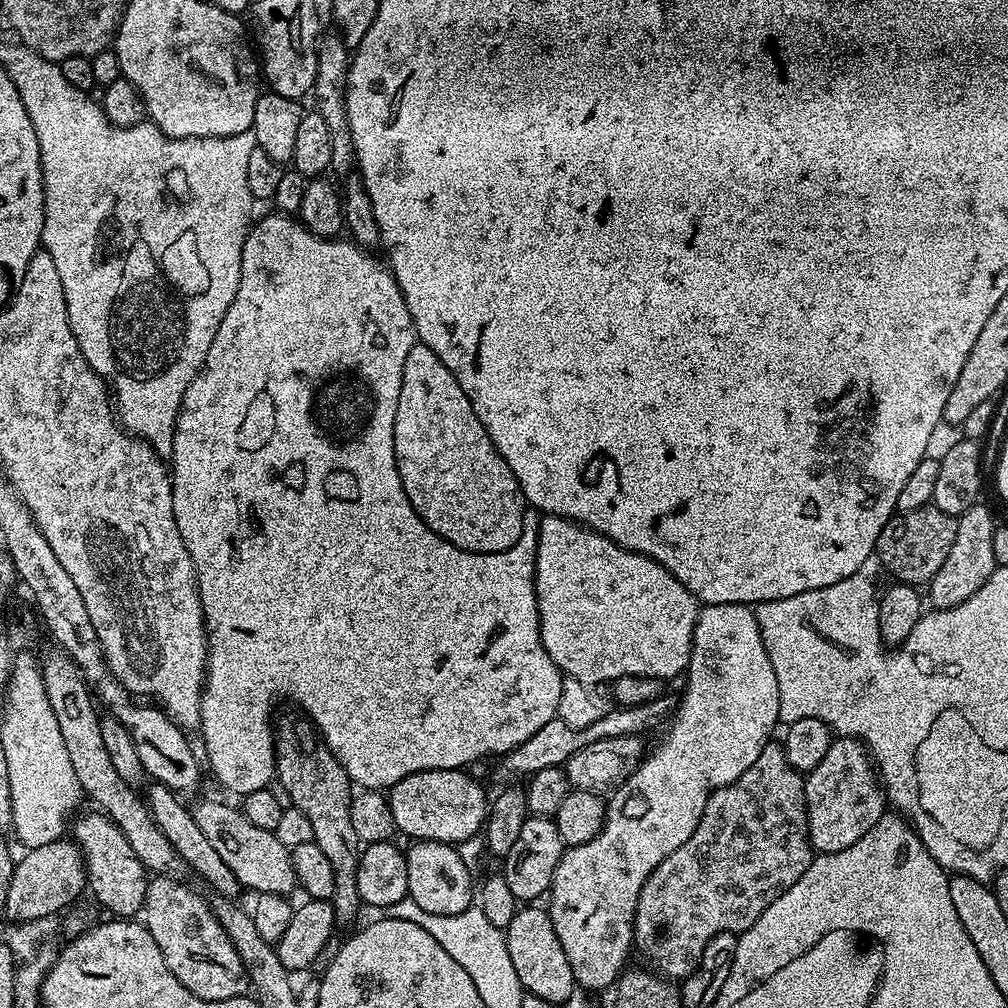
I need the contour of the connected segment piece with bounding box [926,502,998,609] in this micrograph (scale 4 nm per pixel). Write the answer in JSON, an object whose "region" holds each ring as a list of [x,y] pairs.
{"region":[[[977,502],[974,506],[970,506],[970,510],[959,516],[956,521],[954,546],[950,546],[950,555],[946,558],[946,562],[942,562],[942,570],[938,570],[938,574],[934,574],[934,578],[926,585],[926,596],[930,604],[932,599],[933,609],[953,608],[966,602],[988,581],[990,574],[998,566],[994,558],[996,527],[998,527],[997,521],[992,521],[992,512],[984,502]]]}

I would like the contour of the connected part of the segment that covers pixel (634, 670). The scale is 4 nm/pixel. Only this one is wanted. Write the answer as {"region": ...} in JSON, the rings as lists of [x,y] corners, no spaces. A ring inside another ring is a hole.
{"region":[[[547,514],[540,516],[540,537],[536,547],[536,601],[540,615],[540,637],[546,654],[550,654],[550,658],[560,667],[565,677],[572,677],[587,686],[604,686],[627,676],[645,676],[669,682],[692,663],[694,626],[702,607],[696,596],[690,594],[690,590],[686,590],[686,586],[682,586],[682,582],[678,582],[678,578],[670,574],[670,570],[666,570],[650,557],[626,550],[610,538],[606,538],[601,532],[595,532],[593,528],[585,528],[583,524],[577,524],[575,520],[567,520],[565,516]]]}

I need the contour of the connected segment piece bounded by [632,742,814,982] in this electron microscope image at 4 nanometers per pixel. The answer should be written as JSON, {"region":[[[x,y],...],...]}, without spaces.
{"region":[[[770,742],[762,750],[762,754],[758,754],[754,766],[750,766],[750,770],[746,770],[746,774],[742,774],[740,778],[730,782],[725,788],[719,788],[708,798],[706,810],[702,810],[702,818],[698,822],[694,834],[690,834],[690,838],[686,838],[686,842],[682,842],[682,846],[678,846],[678,850],[674,850],[674,854],[670,854],[670,858],[663,860],[642,886],[640,897],[636,903],[636,920],[632,924],[635,951],[637,953],[640,951],[641,958],[645,960],[643,963],[651,971],[672,982],[683,981],[685,976],[689,976],[700,965],[702,950],[706,950],[706,942],[710,942],[710,938],[723,932],[739,934],[745,932],[750,926],[754,926],[754,922],[758,922],[758,918],[762,918],[762,910],[766,910],[766,906],[770,906],[770,902],[774,902],[774,898],[778,898],[783,892],[790,890],[790,886],[794,886],[794,882],[798,882],[798,878],[802,878],[802,874],[806,874],[813,859],[814,849],[808,837],[804,776],[788,765],[783,747],[779,743]]]}

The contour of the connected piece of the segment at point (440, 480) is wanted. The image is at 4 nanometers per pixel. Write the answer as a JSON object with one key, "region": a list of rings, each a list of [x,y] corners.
{"region":[[[419,342],[412,347],[410,354],[406,354],[406,366],[402,366],[402,390],[398,390],[398,410],[394,414],[394,458],[396,469],[402,478],[402,486],[406,490],[406,498],[410,498],[410,506],[414,506],[422,522],[426,522],[426,526],[430,526],[434,534],[467,552],[505,552],[518,542],[526,519],[526,511],[524,512],[526,501],[518,478],[514,478],[514,470],[506,466],[506,458],[498,454],[494,442],[490,442],[490,434],[486,434],[486,426],[478,422],[478,414],[474,414],[474,406],[470,398],[466,398],[466,390],[462,390],[456,375],[446,370],[446,362],[442,362],[442,358],[438,358],[438,354],[430,350],[430,346]]]}

